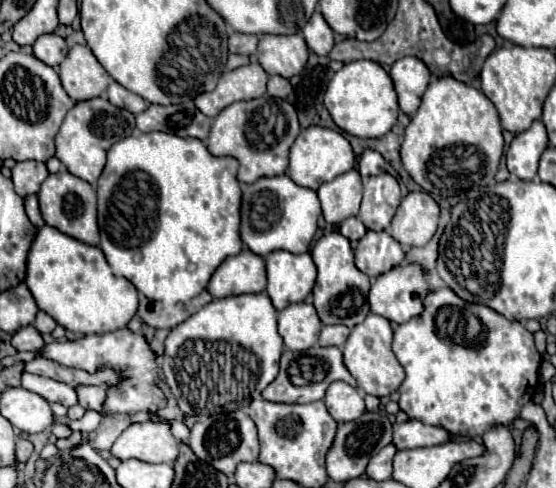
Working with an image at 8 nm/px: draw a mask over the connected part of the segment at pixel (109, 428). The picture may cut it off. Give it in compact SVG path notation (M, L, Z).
M137 412L137 414L105 414L99 428L89 434L89 444L95 450L111 450L113 442L119 438L119 434L129 428L135 422L149 420L149 412Z

